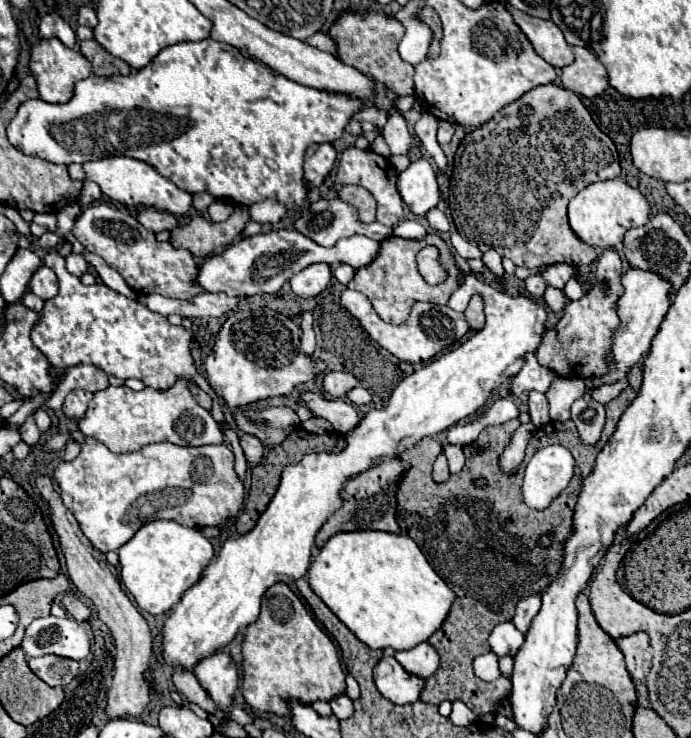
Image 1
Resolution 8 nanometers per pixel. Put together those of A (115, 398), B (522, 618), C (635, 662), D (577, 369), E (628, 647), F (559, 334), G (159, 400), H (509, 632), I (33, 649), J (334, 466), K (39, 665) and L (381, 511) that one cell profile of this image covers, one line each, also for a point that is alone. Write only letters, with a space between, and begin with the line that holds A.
A G
B
C E
D F
H
I
J
K
L

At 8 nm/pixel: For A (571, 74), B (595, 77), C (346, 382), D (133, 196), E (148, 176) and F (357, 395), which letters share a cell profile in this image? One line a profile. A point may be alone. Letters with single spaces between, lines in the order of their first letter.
A B
C
D E
F

